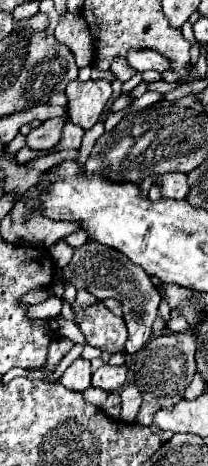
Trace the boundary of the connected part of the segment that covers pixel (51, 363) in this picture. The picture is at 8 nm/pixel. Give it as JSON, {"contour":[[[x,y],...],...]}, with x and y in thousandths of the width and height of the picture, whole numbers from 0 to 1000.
{"contour":[[[255,727],[245,732],[245,745],[236,745],[236,762],[226,762],[226,783],[216,783],[216,796],[226,796],[226,805],[216,805],[216,818],[264,818],[264,813],[245,813],[236,805],[264,796],[264,788],[284,783],[284,775],[341,753],[341,745],[351,745],[361,736],[341,732],[341,727]]]}

